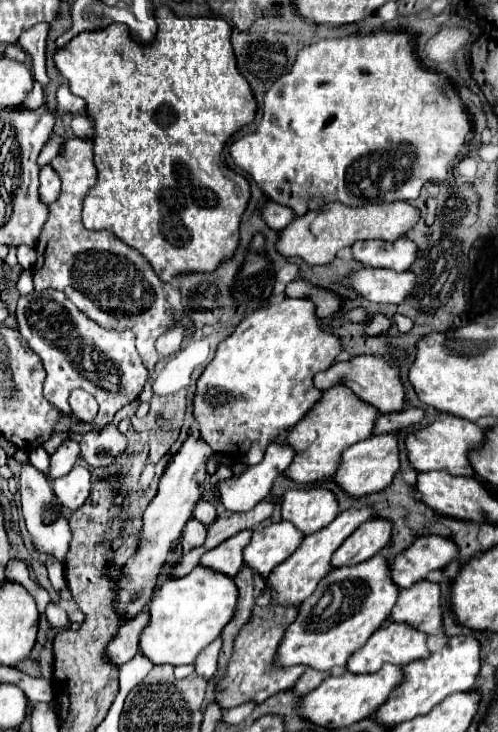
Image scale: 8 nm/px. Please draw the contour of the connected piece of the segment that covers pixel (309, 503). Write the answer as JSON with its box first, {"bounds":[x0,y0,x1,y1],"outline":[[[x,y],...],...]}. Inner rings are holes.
{"bounds":[280,487,338,535],"outline":[[[320,487],[286,491],[280,499],[280,505],[282,519],[292,521],[304,535],[320,531],[338,515],[336,495]]]}

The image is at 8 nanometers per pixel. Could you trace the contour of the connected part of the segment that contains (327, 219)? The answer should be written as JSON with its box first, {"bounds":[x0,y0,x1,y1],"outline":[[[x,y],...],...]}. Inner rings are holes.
{"bounds":[276,203,420,265],"outline":[[[326,203],[318,211],[310,211],[302,217],[296,217],[292,225],[280,231],[280,241],[276,249],[284,257],[300,257],[310,265],[326,265],[330,263],[342,247],[350,247],[362,239],[382,239],[396,241],[406,235],[420,221],[420,209],[410,203],[376,203],[364,207],[346,207],[340,203]]]}

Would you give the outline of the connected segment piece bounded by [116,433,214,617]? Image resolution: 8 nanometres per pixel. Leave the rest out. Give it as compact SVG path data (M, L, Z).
M190 433L188 439L178 449L178 453L170 459L170 465L166 467L166 471L162 473L160 483L158 483L158 493L144 511L144 527L140 531L140 537L142 537L140 549L126 563L124 575L118 579L120 589L116 595L116 611L122 613L124 617L136 617L150 601L154 585L156 585L156 575L160 573L162 565L166 563L170 545L174 539L180 537L184 525L192 517L196 501L200 501L200 497L204 493L204 481L208 475L206 463L212 457L214 457L212 447L202 437L194 437Z

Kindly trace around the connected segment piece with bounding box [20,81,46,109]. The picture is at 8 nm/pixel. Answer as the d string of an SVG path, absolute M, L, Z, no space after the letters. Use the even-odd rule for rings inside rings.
M34 81L34 89L32 89L32 93L28 95L28 99L24 101L24 105L20 105L22 109L38 109L38 107L42 107L44 105L44 89L42 89L42 85L38 83L38 81Z

